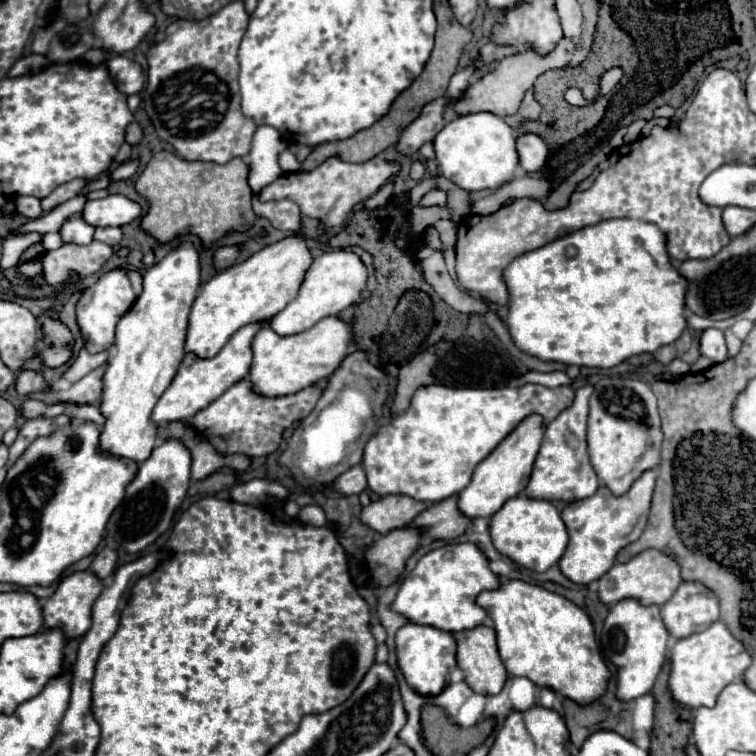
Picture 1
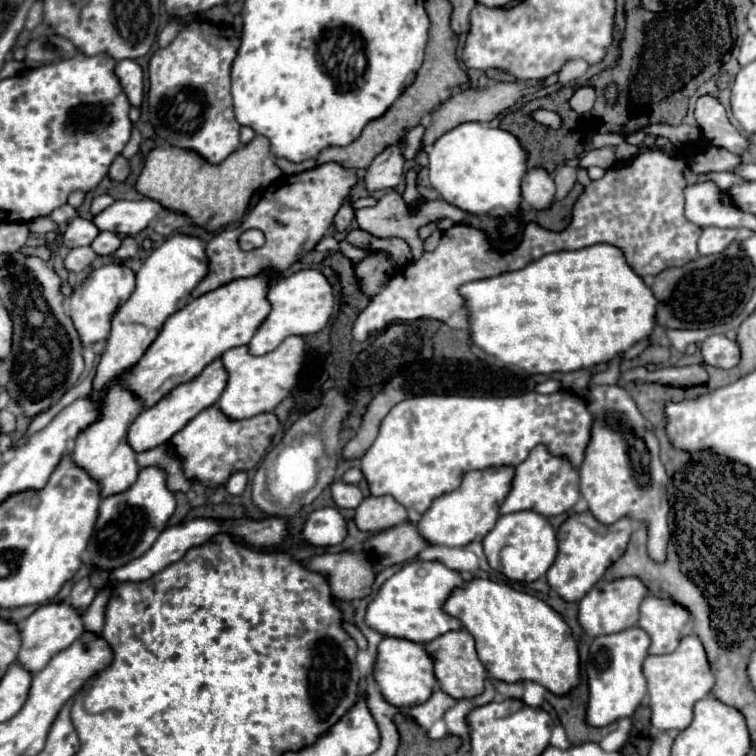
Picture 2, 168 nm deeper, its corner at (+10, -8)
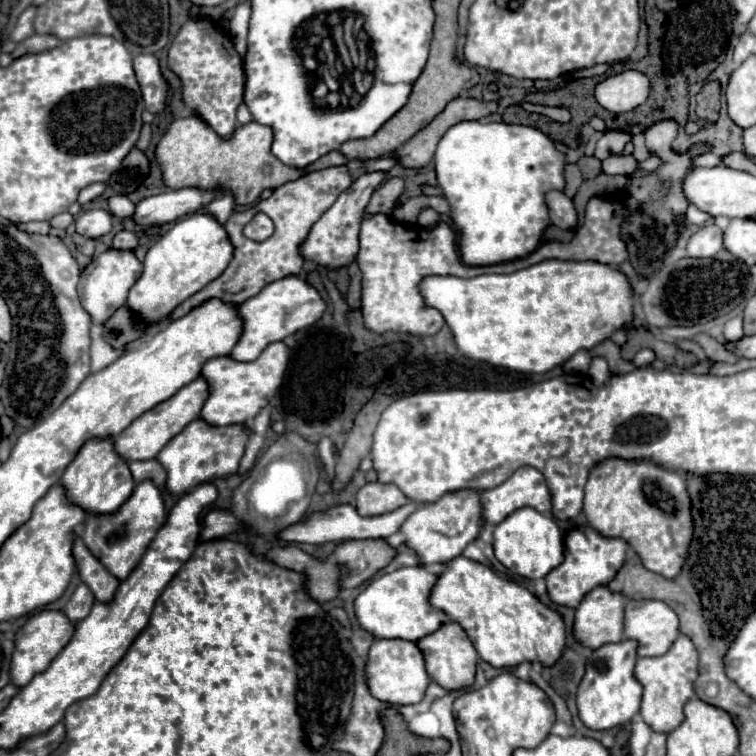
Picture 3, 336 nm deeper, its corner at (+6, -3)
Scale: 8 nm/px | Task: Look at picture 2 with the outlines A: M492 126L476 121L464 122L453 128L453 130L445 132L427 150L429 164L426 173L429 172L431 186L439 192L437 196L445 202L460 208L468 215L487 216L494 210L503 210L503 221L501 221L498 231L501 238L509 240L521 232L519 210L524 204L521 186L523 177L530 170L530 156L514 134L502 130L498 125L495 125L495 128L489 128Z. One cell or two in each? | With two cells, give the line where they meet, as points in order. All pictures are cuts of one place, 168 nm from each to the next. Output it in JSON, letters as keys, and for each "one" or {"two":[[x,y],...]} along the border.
{"A":"one"}

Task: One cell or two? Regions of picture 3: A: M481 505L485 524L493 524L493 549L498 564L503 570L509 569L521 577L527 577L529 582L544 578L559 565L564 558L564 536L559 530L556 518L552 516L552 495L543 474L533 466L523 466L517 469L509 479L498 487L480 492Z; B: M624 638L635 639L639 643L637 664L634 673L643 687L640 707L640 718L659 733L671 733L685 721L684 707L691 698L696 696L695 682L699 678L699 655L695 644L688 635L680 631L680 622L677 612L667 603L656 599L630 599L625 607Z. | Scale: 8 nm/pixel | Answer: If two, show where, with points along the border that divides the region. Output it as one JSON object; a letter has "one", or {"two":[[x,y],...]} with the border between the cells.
{"A":{"two":[[550,513],[542,513],[532,506],[521,506],[494,525]]},"B":{"two":[[682,634],[663,654],[640,656]]}}

